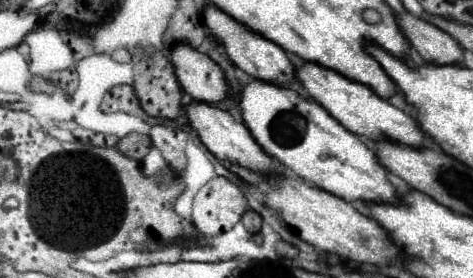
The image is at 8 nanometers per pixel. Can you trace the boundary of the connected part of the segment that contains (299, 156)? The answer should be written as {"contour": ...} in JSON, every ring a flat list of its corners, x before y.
{"contour":[[261,79,243,85,239,97,241,115,253,139,269,157,277,159,297,177,347,201,385,203,397,199,395,187,387,181,387,171,375,163,375,153,357,135,331,119,319,103,311,103,291,87]]}

